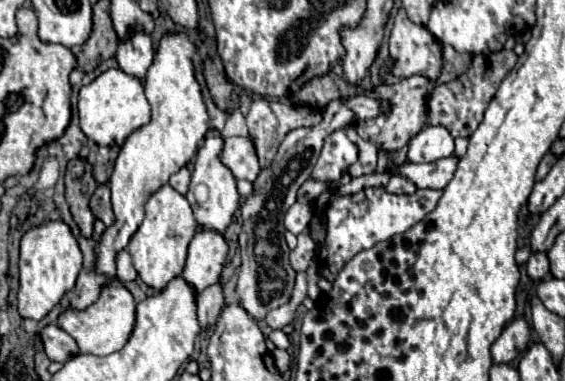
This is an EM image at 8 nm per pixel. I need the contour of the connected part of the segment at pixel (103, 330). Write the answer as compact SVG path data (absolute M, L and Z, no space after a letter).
M105 285L99 299L87 307L85 311L63 311L57 319L57 325L63 327L79 345L81 353L93 353L93 355L109 355L119 351L131 337L135 327L135 301L133 295L121 285Z

